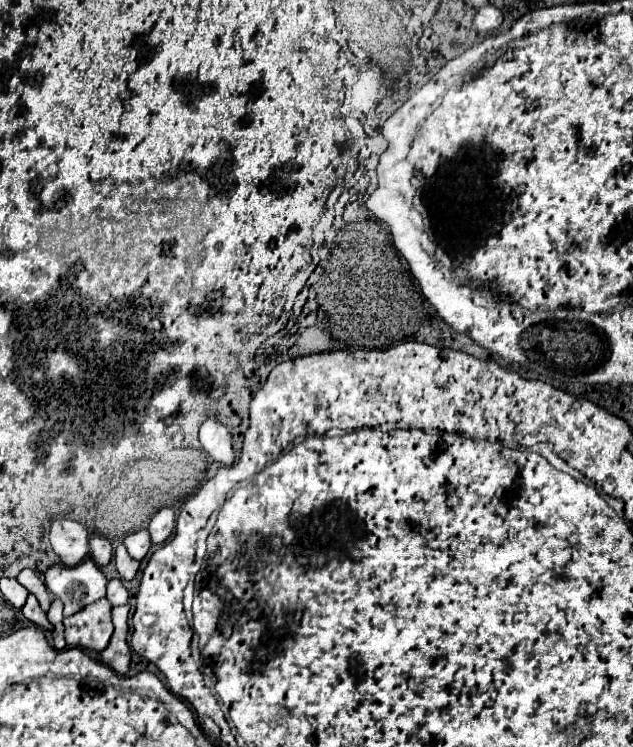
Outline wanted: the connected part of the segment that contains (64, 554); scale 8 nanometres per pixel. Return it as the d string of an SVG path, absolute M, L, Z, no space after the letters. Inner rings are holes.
M67 518L55 520L51 524L49 540L51 540L51 550L65 566L75 566L89 554L89 534L75 520Z

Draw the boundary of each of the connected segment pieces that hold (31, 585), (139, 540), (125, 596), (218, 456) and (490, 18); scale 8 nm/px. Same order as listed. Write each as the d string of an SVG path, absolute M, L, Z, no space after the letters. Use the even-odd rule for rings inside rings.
M29 568L21 570L21 572L19 572L19 576L17 576L17 582L19 582L19 584L23 584L31 594L35 594L35 596L37 596L37 600L39 600L39 604L41 604L41 608L43 608L45 612L49 610L49 606L51 606L53 598L51 598L51 594L49 594L47 586L39 580L39 576L37 576L33 570L29 570Z
M143 528L139 532L133 532L129 534L125 540L125 546L129 550L129 554L135 558L135 560L143 560L147 556L147 552L151 550L151 536L149 536L149 530Z
M111 580L109 582L109 586L107 586L107 600L113 606L121 606L121 604L127 604L129 602L129 592L123 586L121 580Z
M209 418L199 430L199 442L203 450L217 462L231 466L233 464L233 436L225 424Z
M483 6L483 8L477 12L477 16L475 16L475 20L473 20L473 26L475 26L477 30L481 30L481 32L489 32L489 30L499 28L501 22L503 22L503 14L501 14L495 6Z

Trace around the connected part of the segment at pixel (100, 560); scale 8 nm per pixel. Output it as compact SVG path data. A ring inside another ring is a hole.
M93 536L91 538L91 558L95 560L97 566L109 564L111 552L113 552L113 548L105 536Z

